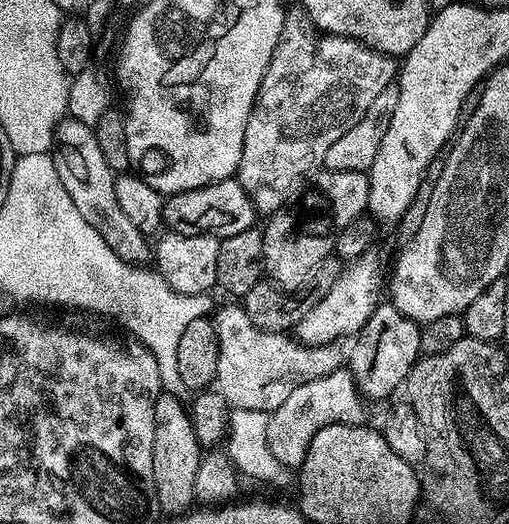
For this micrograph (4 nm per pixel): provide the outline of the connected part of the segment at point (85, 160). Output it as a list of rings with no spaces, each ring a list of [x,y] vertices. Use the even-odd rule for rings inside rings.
[[[66,117],[56,126],[56,142],[54,158],[58,177],[62,177],[62,185],[66,185],[66,193],[70,193],[70,201],[74,201],[74,206],[82,217],[98,233],[102,233],[102,241],[110,247],[118,258],[124,263],[131,265],[144,265],[153,258],[154,251],[149,240],[138,229],[134,229],[134,224],[130,222],[130,217],[122,213],[122,205],[118,205],[118,193],[116,192],[117,176],[106,165],[106,157],[102,157],[102,149],[98,149],[96,132],[91,126],[79,123],[73,117]]]

